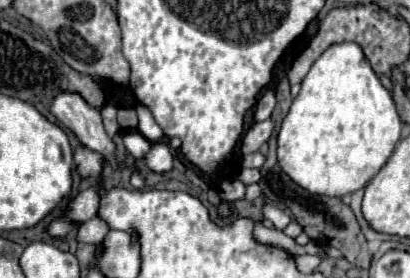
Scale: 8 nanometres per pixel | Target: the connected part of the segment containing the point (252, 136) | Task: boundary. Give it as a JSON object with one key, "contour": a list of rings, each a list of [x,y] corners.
{"contour":[[[271,119],[255,123],[255,125],[245,133],[245,137],[243,137],[243,141],[241,141],[241,153],[243,153],[243,155],[249,155],[249,153],[259,151],[259,147],[261,147],[263,143],[267,143],[271,131],[273,131],[273,121],[271,121]]]}

